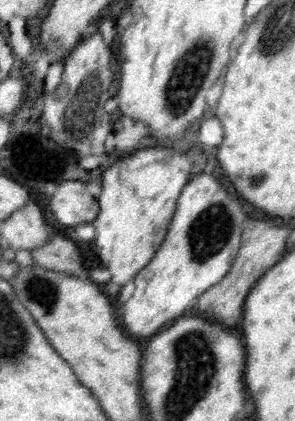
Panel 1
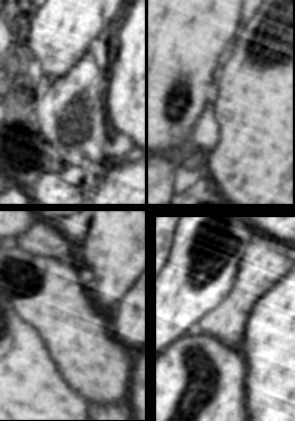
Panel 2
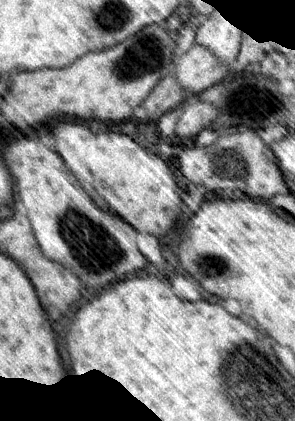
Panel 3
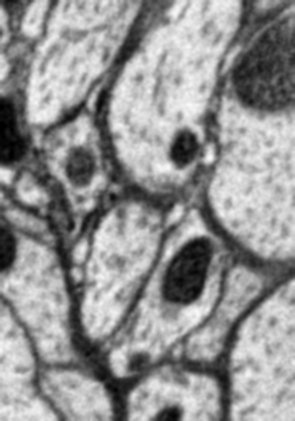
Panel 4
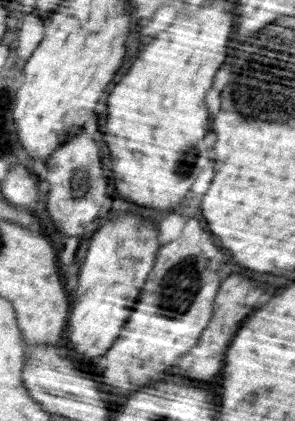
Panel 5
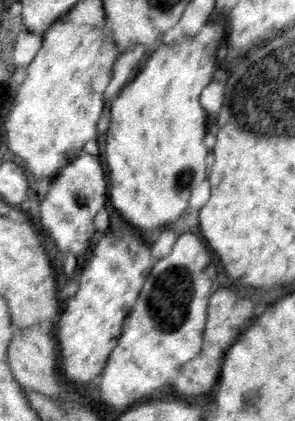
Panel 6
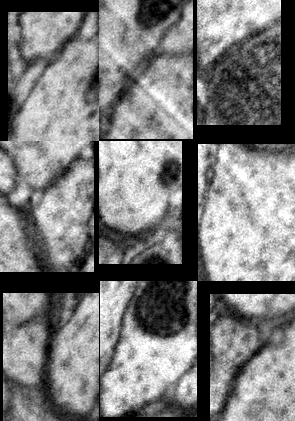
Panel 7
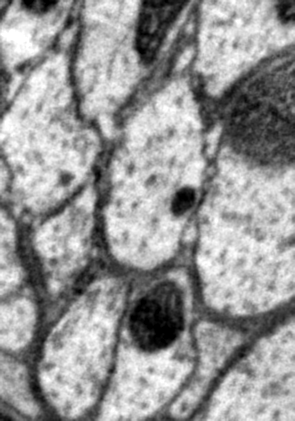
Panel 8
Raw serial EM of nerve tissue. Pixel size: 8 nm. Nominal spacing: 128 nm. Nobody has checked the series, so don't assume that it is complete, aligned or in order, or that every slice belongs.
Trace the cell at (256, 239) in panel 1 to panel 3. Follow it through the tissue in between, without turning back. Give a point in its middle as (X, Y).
(12, 235)

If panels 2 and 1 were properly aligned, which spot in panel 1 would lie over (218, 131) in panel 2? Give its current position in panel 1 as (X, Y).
(221, 138)

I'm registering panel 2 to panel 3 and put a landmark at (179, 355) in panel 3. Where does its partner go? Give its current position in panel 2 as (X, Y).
(272, 129)

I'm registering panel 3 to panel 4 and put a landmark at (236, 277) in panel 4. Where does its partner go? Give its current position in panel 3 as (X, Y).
(57, 274)

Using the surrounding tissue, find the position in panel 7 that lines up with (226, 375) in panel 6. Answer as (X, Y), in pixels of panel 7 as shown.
(239, 388)

